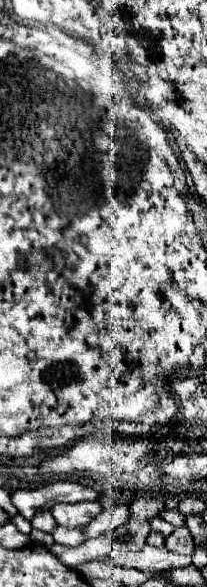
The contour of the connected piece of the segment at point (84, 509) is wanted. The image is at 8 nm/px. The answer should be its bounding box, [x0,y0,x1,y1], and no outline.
[49,502,101,528]

